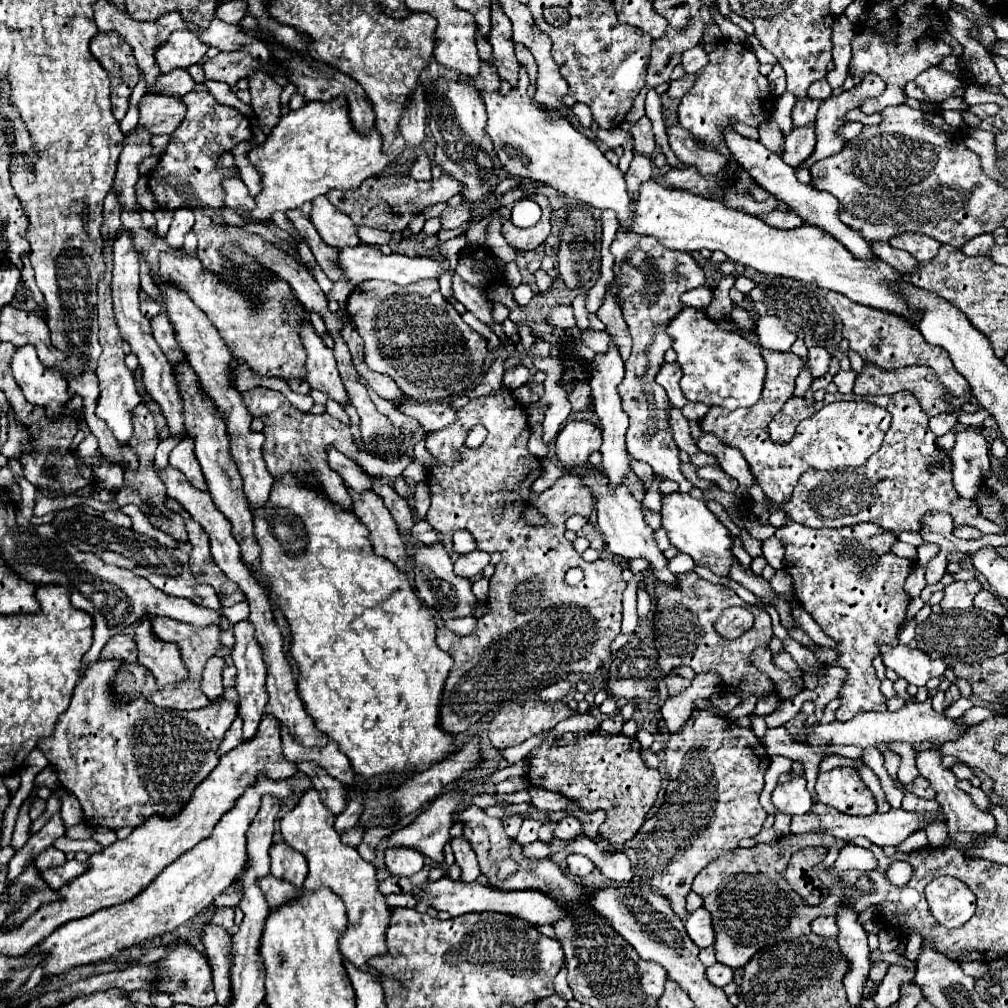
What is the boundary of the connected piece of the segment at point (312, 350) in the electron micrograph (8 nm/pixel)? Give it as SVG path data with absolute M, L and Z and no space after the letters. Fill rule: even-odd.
M301 320L301 330L299 330L303 348L307 352L307 360L305 360L305 382L315 388L321 390L323 394L335 398L339 404L347 402L345 398L345 388L341 382L341 376L337 372L337 362L333 356L333 350L329 350L323 340L315 334L315 328L311 326L309 320Z

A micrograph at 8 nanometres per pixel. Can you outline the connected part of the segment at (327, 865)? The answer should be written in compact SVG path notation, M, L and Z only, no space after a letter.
M315 788L305 790L299 804L281 818L281 834L285 842L301 852L307 858L309 874L305 878L303 887L315 890L319 886L329 886L337 896L343 898L347 908L347 930L341 936L339 950L345 960L355 964L361 970L369 970L377 976L373 968L369 968L369 958L377 954L385 954L385 930L389 926L391 910L387 908L385 896L379 892L379 882L375 880L373 864L365 862L359 852L341 842L335 830L335 818L325 810L325 804L319 798Z

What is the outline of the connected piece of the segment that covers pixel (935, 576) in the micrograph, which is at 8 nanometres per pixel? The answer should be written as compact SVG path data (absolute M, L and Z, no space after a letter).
M931 558L925 566L925 576L927 576L927 584L937 584L947 568L947 558Z

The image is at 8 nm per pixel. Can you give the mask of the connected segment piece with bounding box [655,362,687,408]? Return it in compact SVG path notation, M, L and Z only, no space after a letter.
M665 362L665 364L661 366L661 370L657 372L657 378L655 378L657 384L665 388L671 404L677 406L677 408L683 408L685 402L687 402L685 396L683 396L683 392L681 392L681 388L679 388L681 376L683 376L683 370L681 370L681 366L679 366L677 362L673 362L673 364L667 364L667 362Z

